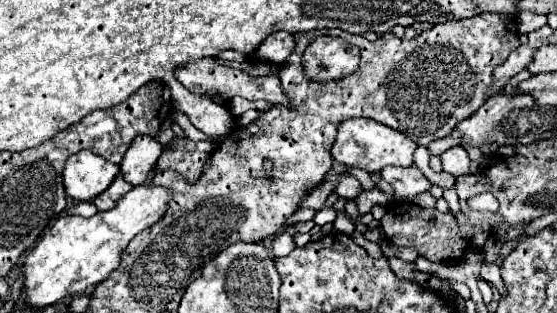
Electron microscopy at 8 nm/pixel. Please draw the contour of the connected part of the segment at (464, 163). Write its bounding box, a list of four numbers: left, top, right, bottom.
[440,147,470,177]

